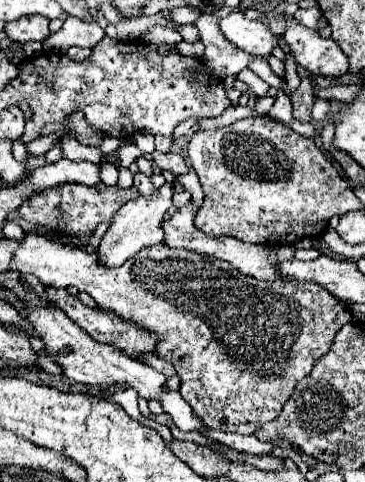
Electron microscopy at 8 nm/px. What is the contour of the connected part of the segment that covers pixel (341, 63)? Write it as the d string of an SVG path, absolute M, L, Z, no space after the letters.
M293 19L289 21L283 39L291 47L297 63L313 75L339 77L349 71L349 61L333 39L323 39L317 31L307 29Z

